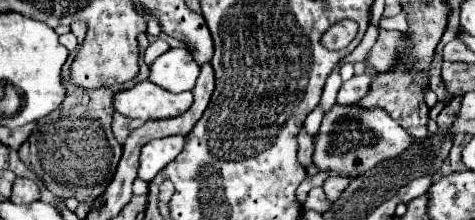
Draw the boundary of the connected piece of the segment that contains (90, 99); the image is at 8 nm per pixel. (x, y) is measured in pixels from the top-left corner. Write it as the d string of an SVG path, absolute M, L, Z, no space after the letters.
M75 21L70 25L71 32L76 36L77 47L71 51L63 65L61 80L67 90L65 100L59 104L57 110L51 114L43 116L35 130L31 132L29 140L21 144L19 148L19 158L25 162L29 170L33 170L43 184L57 196L61 198L77 198L79 202L93 204L97 196L105 192L109 186L109 180L113 180L113 172L121 160L123 146L115 140L111 132L111 116L113 116L113 92L119 92L123 88L131 88L135 84L147 80L149 68L144 61L144 53L149 46L149 40L145 33L138 35L139 41L139 72L138 75L125 82L125 84L115 84L107 88L97 88L97 90L75 90L70 81L70 66L75 56L82 47L87 32L87 24Z

